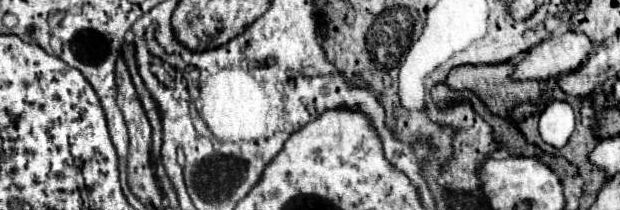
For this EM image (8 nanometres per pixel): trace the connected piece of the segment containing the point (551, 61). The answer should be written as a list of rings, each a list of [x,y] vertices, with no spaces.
[[[566,31],[560,37],[550,37],[548,41],[542,41],[530,49],[526,57],[516,63],[514,81],[546,81],[570,73],[580,67],[588,51],[590,39],[586,35]]]

